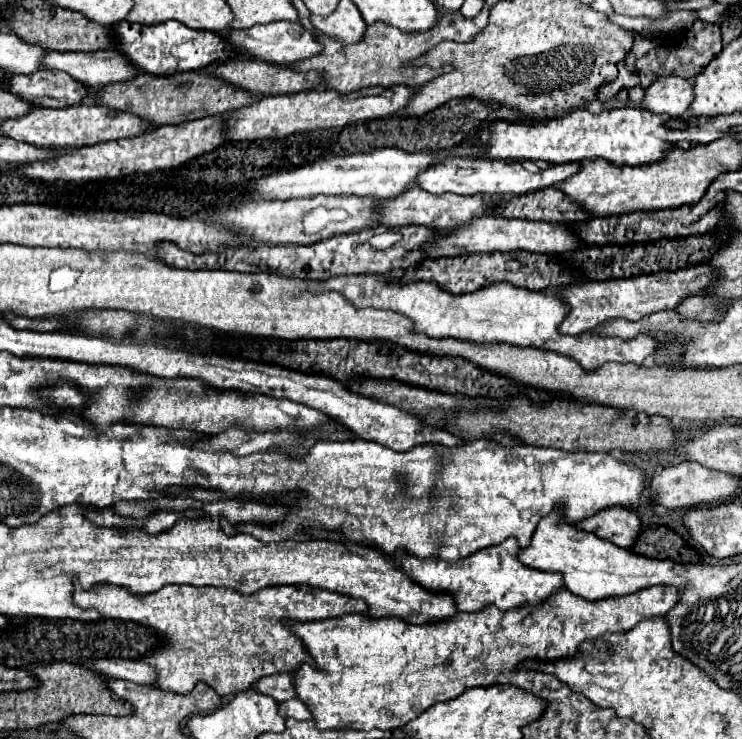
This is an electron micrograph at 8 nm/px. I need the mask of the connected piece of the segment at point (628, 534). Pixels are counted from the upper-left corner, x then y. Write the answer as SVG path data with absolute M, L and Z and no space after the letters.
M604 508L604 512L596 512L596 516L590 516L576 526L580 530L604 536L604 540L610 540L622 548L632 548L642 532L640 518L632 510L624 508Z

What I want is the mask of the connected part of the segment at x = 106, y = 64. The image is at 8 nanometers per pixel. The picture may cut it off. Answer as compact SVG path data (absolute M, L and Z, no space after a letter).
M116 50L48 52L48 56L44 56L44 68L68 72L74 80L80 80L90 88L96 88L98 84L126 82L138 74L136 68Z

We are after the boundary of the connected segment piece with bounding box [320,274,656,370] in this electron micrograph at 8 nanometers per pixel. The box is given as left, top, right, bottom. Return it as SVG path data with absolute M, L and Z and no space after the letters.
M352 274L320 282L320 288L338 290L348 300L352 300L356 308L382 308L400 312L414 322L416 332L422 332L430 338L460 338L470 342L508 342L516 346L536 346L542 350L566 354L578 360L584 370L596 370L610 360L634 362L640 366L656 348L656 342L646 334L640 334L634 340L608 338L594 332L564 336L558 332L558 324L564 320L568 306L558 296L552 296L552 292L532 292L506 282L490 284L472 294L456 296L438 288L434 282L394 284L376 274Z

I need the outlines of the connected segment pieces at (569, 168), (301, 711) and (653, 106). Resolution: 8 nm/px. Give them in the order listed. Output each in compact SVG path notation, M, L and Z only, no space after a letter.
M448 156L444 164L432 164L428 172L420 172L416 184L432 194L460 194L460 196L474 196L474 194L490 194L490 196L518 196L528 194L540 188L554 186L578 170L578 162L570 164L550 164L544 160L488 160L488 158L460 158Z
M298 698L280 702L278 704L278 714L282 718L296 718L296 720L308 720L312 716L310 710L308 710L308 706L302 700L298 700Z
M662 76L656 78L652 86L644 90L640 106L648 108L650 112L660 112L678 118L688 110L692 100L694 100L694 88L690 80L680 76Z

